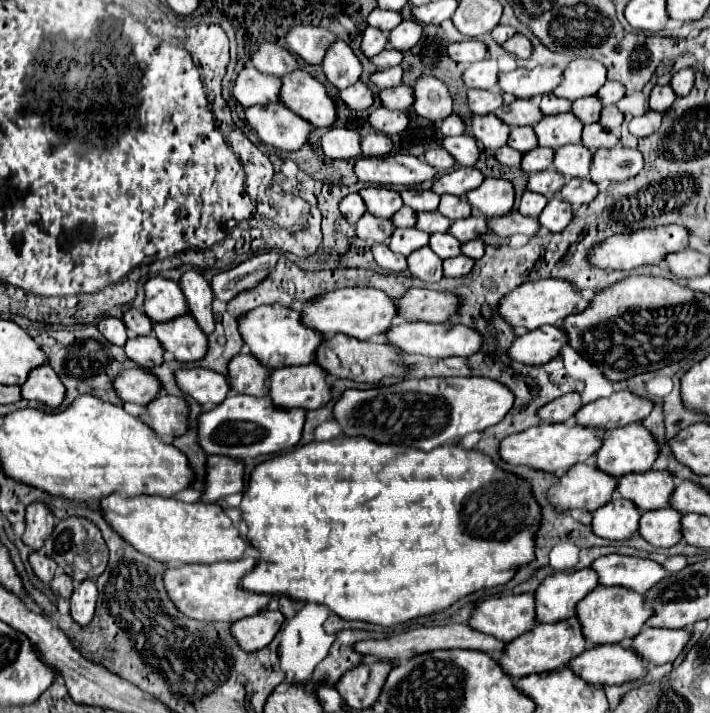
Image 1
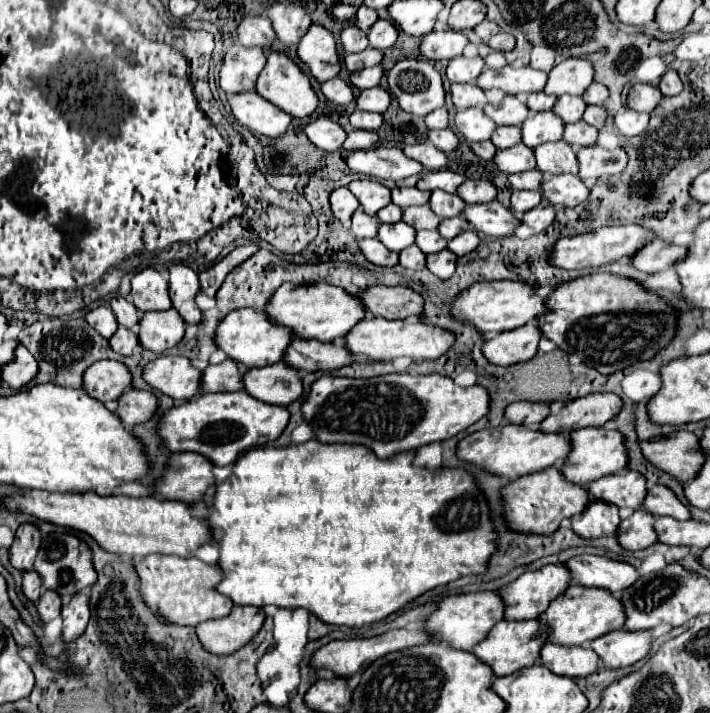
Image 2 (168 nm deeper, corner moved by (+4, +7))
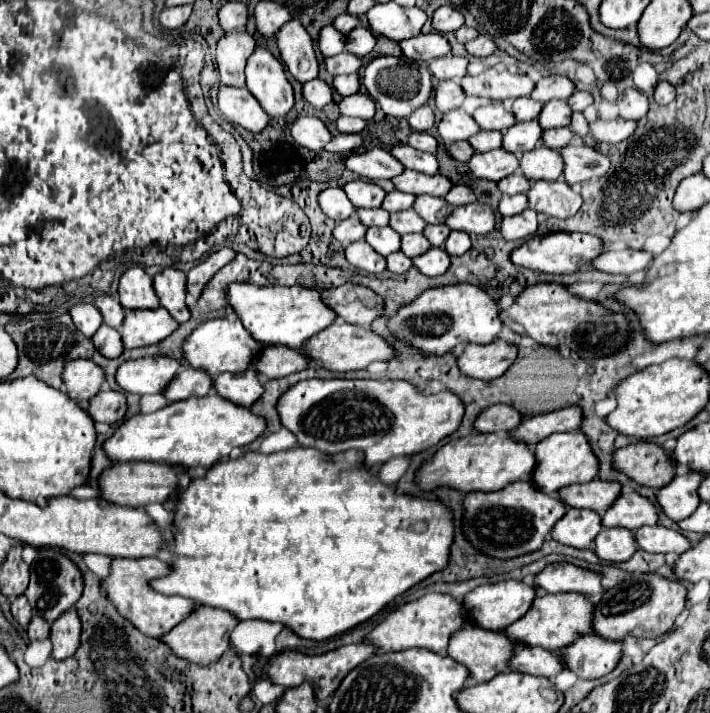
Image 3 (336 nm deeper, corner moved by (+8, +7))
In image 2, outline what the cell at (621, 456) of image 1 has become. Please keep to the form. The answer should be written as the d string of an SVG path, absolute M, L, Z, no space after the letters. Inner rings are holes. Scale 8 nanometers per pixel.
M580 428L576 432L570 432L570 446L572 446L572 450L566 456L566 464L562 464L562 474L568 482L578 484L578 486L588 486L592 480L616 474L616 472L624 470L624 464L628 462L624 438L616 430Z

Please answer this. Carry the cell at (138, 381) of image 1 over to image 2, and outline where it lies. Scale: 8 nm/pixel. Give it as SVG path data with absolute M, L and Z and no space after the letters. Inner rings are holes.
M98 360L84 372L84 390L98 402L118 400L130 388L130 372L122 362Z

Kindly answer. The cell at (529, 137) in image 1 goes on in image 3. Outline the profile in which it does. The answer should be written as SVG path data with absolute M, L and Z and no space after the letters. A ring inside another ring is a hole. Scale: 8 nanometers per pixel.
M478 132L468 140L476 152L488 152L502 146L502 134L500 132Z

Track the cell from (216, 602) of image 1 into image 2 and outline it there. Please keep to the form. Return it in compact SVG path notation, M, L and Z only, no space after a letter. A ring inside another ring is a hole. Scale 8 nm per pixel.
M150 554L142 560L136 560L134 570L140 578L138 592L144 604L164 624L196 626L210 618L228 616L228 612L232 610L232 600L220 596L214 590L214 586L220 582L220 568L216 568L216 564L204 564L198 558Z

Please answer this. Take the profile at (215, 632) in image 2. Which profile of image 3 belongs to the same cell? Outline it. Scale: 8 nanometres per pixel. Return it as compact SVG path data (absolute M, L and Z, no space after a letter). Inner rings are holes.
M198 606L194 614L190 614L186 620L182 620L176 628L172 628L166 636L162 636L162 640L182 658L200 664L200 666L208 666L216 660L220 660L220 656L230 648L230 634L234 630L234 626L240 620L232 620L232 616L228 616L228 612L220 612L220 608L208 608L208 606Z

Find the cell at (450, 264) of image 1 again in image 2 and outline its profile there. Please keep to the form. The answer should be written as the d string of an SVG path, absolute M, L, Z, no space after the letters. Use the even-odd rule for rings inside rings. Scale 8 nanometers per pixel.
M448 248L436 252L436 254L428 254L426 256L426 268L438 276L438 278L450 278L454 274L454 266L456 266L456 254L450 252Z

